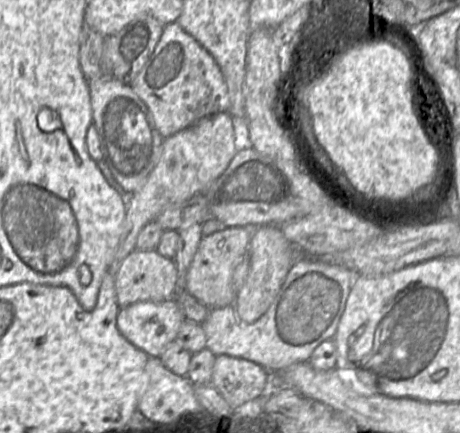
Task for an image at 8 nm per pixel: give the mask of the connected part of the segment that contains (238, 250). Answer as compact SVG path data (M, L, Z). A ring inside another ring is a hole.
M262 225L225 227L203 236L186 272L184 288L209 309L234 305L233 273L236 266L248 254L252 235Z

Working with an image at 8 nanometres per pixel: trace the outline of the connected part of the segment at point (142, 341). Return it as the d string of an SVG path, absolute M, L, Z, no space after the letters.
M175 298L161 302L136 302L121 308L117 316L117 325L121 334L150 357L162 355L167 346L177 338L184 321L184 314Z

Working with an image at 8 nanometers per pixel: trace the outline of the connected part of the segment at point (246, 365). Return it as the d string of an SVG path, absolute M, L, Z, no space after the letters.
M226 354L216 356L211 385L236 409L260 396L267 396L268 373L261 365Z

